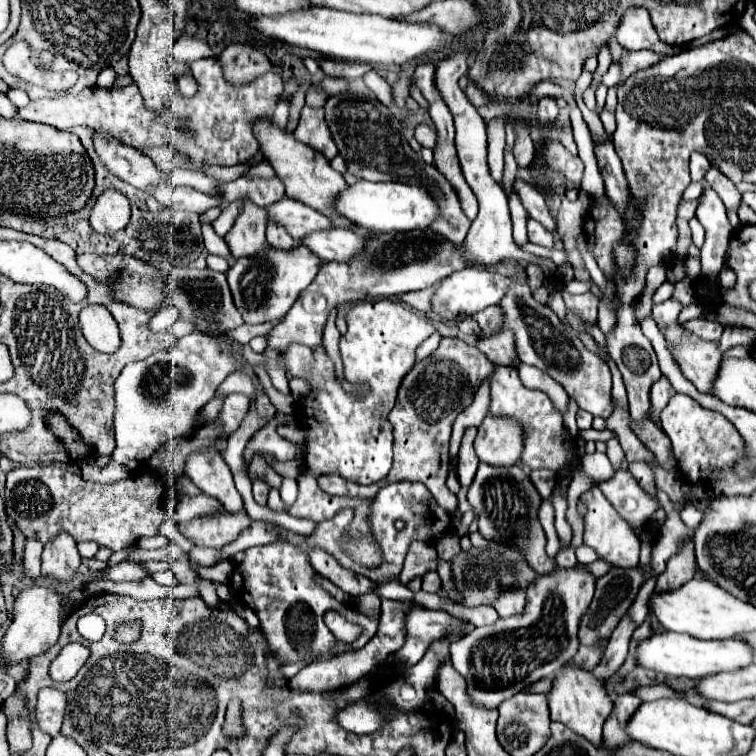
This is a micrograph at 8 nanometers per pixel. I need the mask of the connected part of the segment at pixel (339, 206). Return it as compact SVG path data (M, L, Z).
M358 180L334 198L334 208L340 216L368 232L408 232L416 228L428 228L430 222L438 216L438 206L424 188L402 182Z

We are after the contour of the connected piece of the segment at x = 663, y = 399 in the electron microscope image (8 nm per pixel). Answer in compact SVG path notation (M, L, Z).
M662 376L658 382L652 384L652 390L650 390L650 402L652 402L650 418L654 422L660 422L660 412L664 410L664 406L668 406L670 398L672 398L672 384L666 376Z

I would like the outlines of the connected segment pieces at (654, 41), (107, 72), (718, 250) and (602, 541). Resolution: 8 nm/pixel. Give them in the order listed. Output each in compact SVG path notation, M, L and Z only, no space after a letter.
M632 8L624 12L624 18L616 30L616 40L624 50L652 50L664 56L674 56L680 52L678 46L660 42L656 30L652 28L650 14L644 8Z
M108 66L108 68L101 70L96 86L98 86L98 88L110 88L110 86L114 84L114 80L116 80L116 72L114 72L112 66Z
M706 188L702 192L696 218L706 228L706 242L700 248L701 274L710 274L722 268L726 246L734 228L726 216L724 202L712 188Z
M593 487L590 492L582 494L580 498L586 506L588 506L588 514L586 514L586 530L584 530L584 544L592 546L600 558L620 566L620 568L634 568L638 566L638 554L640 554L640 540L636 538L636 534L632 530L628 530L628 524L624 522L624 518L620 518L620 514L616 514L616 510L612 510L612 504L604 498L604 494L600 494L598 487Z

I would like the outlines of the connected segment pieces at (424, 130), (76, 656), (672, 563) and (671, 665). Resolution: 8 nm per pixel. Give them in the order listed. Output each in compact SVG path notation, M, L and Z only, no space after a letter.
M418 124L416 130L414 130L414 138L418 140L420 146L426 146L426 148L436 148L436 130L432 130L428 124Z
M68 644L52 660L48 674L54 678L54 682L66 682L72 676L76 676L76 672L84 666L88 656L90 656L90 650L84 644Z
M686 542L678 548L678 552L668 560L666 570L658 576L656 592L666 592L682 586L696 574L696 556L692 542Z
M656 632L646 640L638 642L636 648L636 666L662 672L666 676L686 676L686 678L704 678L708 674L730 672L752 664L752 648L742 640L700 640L690 634L678 632Z

